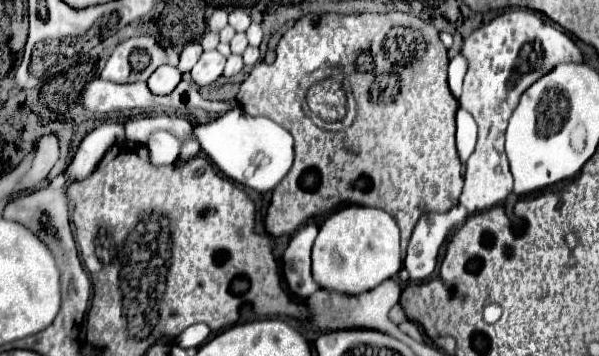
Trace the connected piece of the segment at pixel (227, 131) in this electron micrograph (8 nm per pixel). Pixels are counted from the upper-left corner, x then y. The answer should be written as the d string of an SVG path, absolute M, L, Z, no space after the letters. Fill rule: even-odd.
M234 109L234 111L226 111L222 117L206 123L206 125L196 125L194 129L196 139L200 141L202 151L212 159L212 163L216 163L216 167L232 181L238 181L258 193L268 193L272 189L276 189L276 185L288 175L288 171L292 169L294 163L294 137L278 123L274 123L268 117L250 117L246 115L242 109ZM214 131L222 131L220 139L214 139Z

